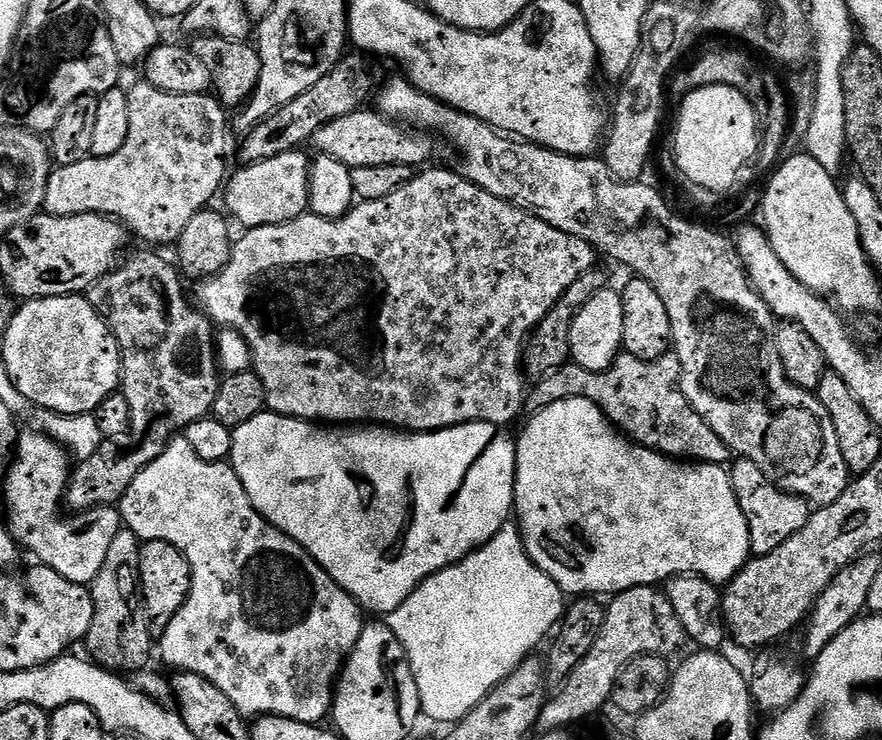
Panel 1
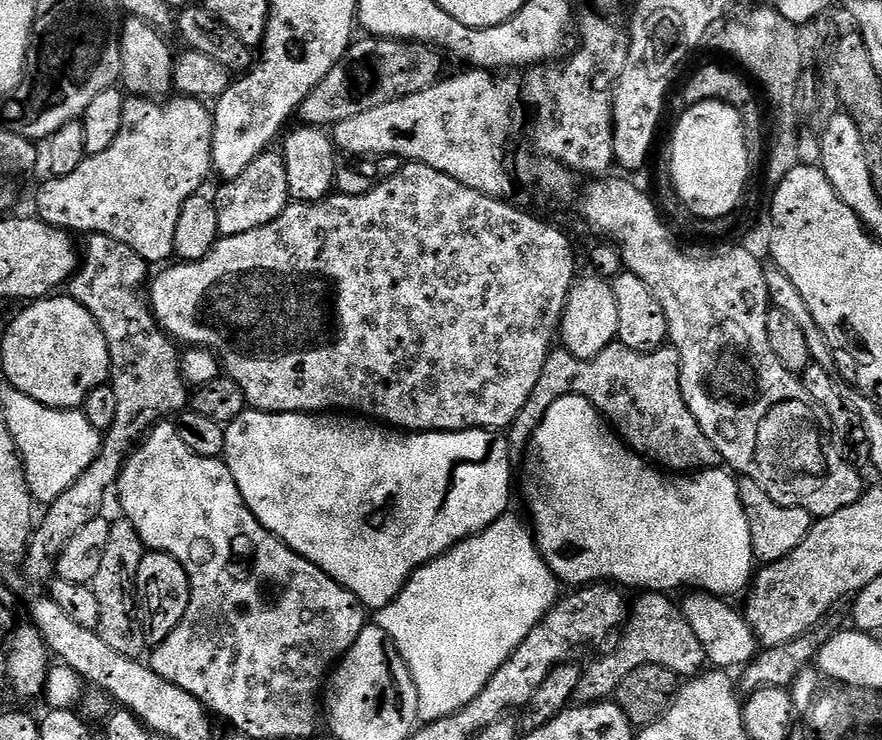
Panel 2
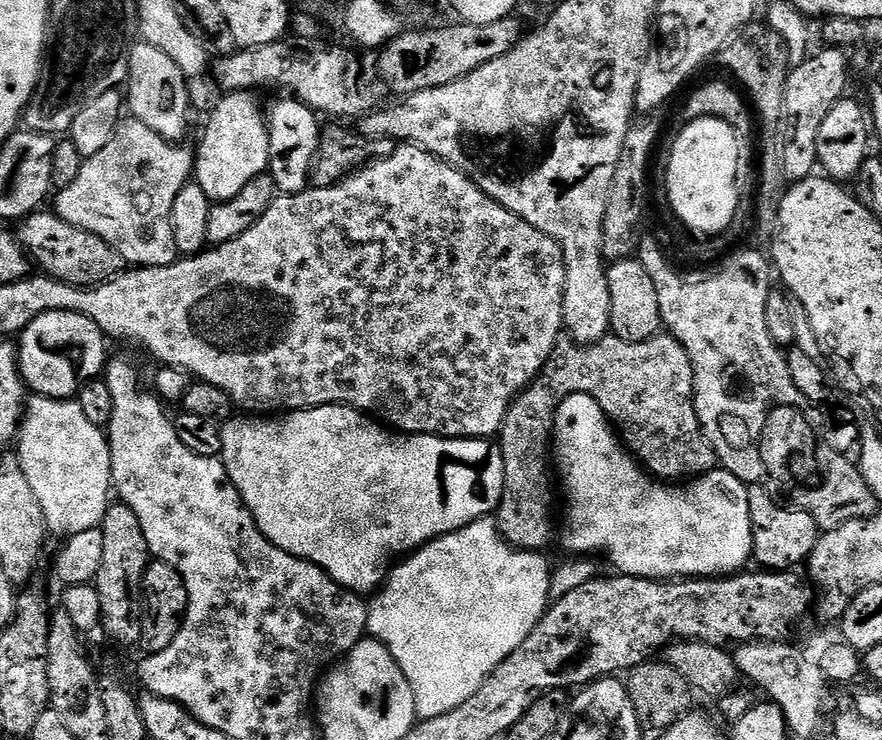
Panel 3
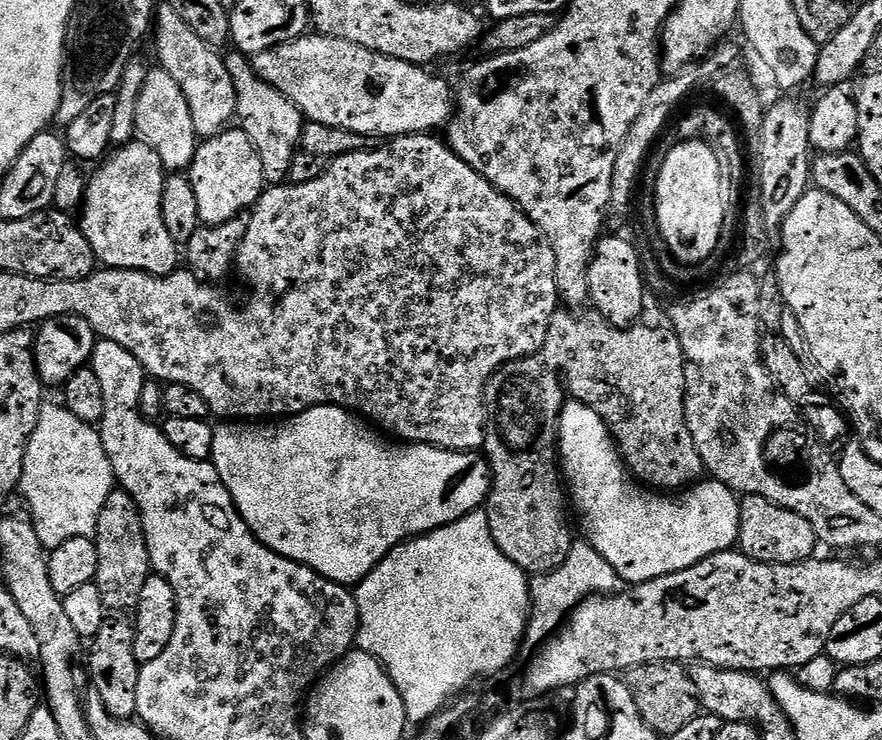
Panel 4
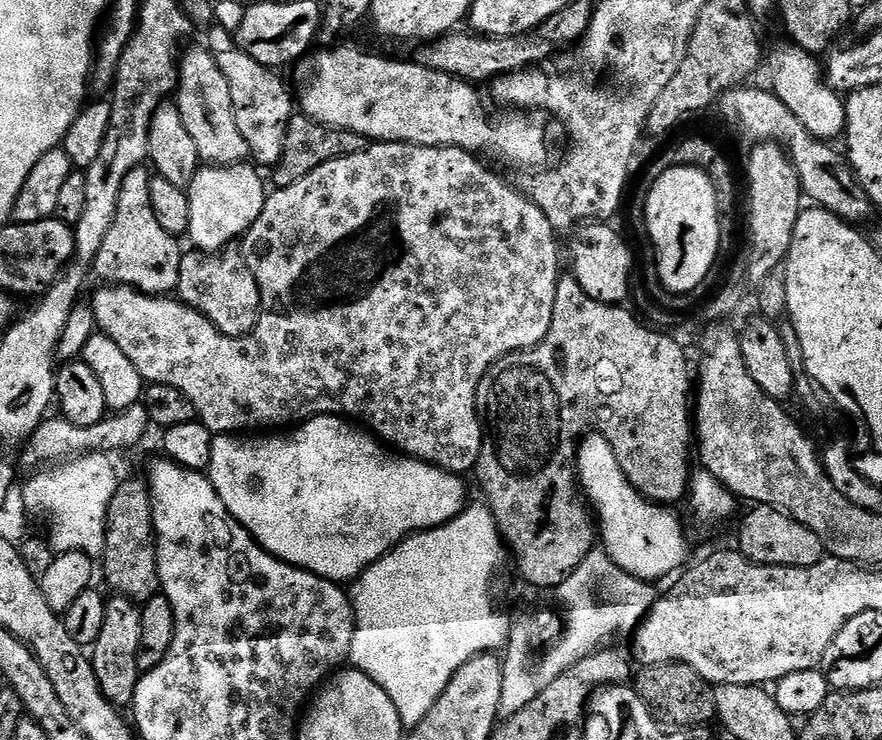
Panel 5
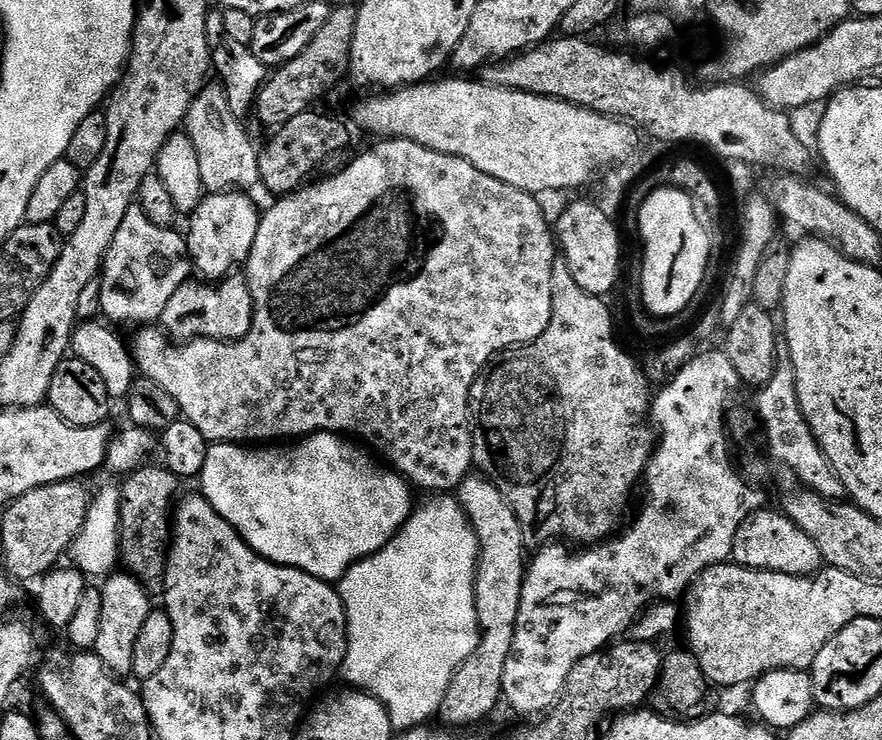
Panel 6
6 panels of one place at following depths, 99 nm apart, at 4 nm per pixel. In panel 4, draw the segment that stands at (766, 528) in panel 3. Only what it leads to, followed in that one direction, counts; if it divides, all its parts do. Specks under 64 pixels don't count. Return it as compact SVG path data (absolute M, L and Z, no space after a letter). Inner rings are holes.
M744 496L740 507L739 551L763 564L797 564L817 555L816 531L802 514L778 506L761 496Z

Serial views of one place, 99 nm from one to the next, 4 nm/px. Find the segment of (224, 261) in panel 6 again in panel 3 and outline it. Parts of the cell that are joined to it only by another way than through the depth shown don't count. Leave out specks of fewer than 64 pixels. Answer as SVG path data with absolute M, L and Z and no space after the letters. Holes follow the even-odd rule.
M229 92L221 95L215 106L207 113L208 125L204 128L204 137L200 140L200 149L195 149L196 166L194 180L206 190L206 198L221 202L235 198L254 178L268 172L270 162L270 134L265 109L255 100L252 92Z

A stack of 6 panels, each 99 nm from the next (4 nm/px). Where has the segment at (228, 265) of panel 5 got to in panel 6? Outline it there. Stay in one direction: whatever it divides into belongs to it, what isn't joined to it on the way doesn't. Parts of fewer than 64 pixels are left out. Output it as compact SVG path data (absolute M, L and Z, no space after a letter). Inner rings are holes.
M229 274L222 280L205 282L200 278L189 278L178 290L174 290L166 310L162 310L158 321L165 336L176 342L189 340L241 340L250 327L252 295L247 279L240 274Z

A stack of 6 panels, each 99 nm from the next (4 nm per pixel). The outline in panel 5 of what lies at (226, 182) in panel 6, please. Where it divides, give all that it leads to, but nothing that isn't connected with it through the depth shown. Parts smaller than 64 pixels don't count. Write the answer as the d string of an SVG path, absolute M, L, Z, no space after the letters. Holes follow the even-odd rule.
M207 47L192 48L189 52L187 49L181 55L180 82L174 93L174 103L205 165L238 164L249 159L246 140L238 134L238 122L234 122L230 86Z

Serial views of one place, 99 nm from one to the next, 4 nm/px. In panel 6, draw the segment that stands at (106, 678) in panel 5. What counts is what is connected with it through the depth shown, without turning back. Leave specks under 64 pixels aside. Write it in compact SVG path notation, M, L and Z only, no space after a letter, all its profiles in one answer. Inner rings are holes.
M124 570L109 575L99 585L99 590L102 594L102 623L98 629L98 642L94 649L94 655L108 667L113 676L117 678L131 677L134 642L138 642L138 633L146 623L146 618L154 610L153 597Z

